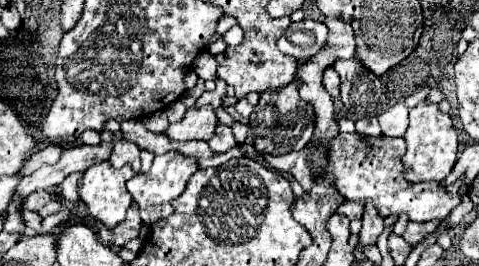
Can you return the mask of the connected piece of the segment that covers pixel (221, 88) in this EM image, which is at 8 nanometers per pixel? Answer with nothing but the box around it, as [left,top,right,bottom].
[197,78,227,108]

